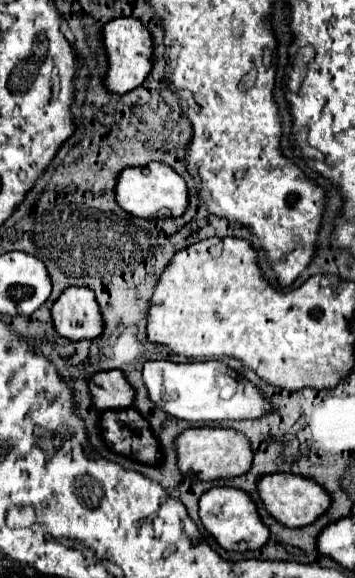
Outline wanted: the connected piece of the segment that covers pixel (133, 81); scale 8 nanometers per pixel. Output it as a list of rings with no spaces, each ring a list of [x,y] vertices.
[[[114,18],[102,28],[102,48],[106,52],[108,70],[104,74],[104,88],[112,94],[126,94],[140,86],[152,68],[152,38],[136,18]]]

